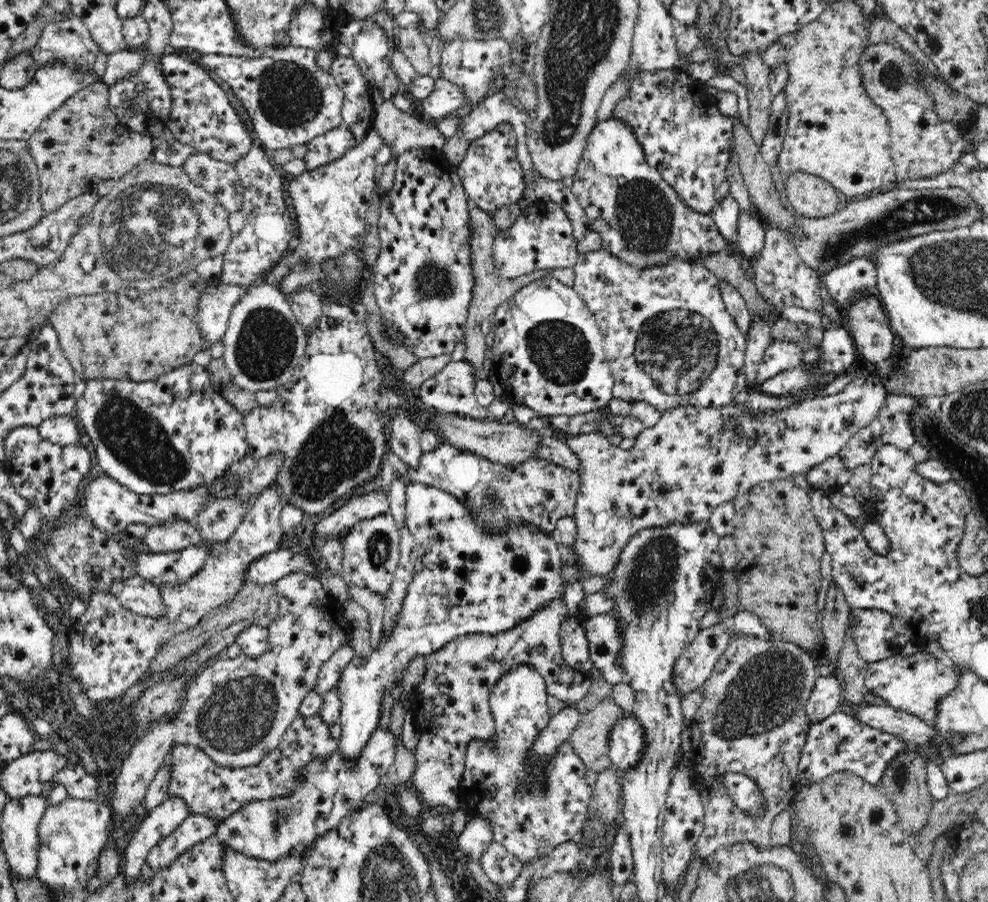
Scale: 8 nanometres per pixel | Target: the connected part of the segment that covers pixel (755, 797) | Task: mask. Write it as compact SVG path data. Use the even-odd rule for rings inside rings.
M742 774L725 775L722 780L738 807L756 815L763 812L763 799L754 781Z

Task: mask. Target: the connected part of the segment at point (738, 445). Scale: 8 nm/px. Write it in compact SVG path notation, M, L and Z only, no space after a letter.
M872 374L870 376L860 375L854 377L844 388L836 394L815 395L808 394L808 398L800 401L794 401L785 407L773 411L752 411L752 409L746 409L746 403L738 403L732 400L732 402L718 408L714 407L699 407L686 405L671 409L664 409L659 413L659 419L656 424L649 427L643 427L643 429L635 437L635 443L630 449L622 449L622 447L615 446L608 440L608 437L604 436L601 431L589 432L588 434L581 435L570 435L570 438L566 441L568 447L572 448L580 459L582 459L582 470L580 470L580 489L577 494L577 500L575 503L575 514L574 521L576 521L576 540L570 545L576 562L574 566L570 566L566 562L562 562L561 568L561 579L563 586L566 587L568 584L574 584L574 582L582 583L583 580L593 576L606 576L611 573L620 558L621 550L626 546L628 540L641 532L643 529L648 528L667 528L673 526L675 523L682 525L691 523L700 523L705 521L709 523L709 519L712 517L712 513L716 508L724 505L728 502L734 502L735 498L748 493L752 488L755 488L760 483L769 483L770 481L778 479L790 479L794 476L806 476L807 472L810 472L814 466L822 464L828 458L836 456L846 443L852 438L853 434L856 434L861 428L869 425L878 413L882 406L884 406L886 397L888 396L886 388L880 384L879 374Z

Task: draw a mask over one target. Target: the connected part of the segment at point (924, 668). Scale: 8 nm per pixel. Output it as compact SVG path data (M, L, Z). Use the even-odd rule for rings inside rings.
M921 648L913 654L902 655L901 652L869 663L865 672L865 691L870 698L878 702L894 707L896 710L907 712L912 716L918 716L920 720L932 720L937 715L937 700L947 695L957 683L956 668L945 659L936 659L930 651Z

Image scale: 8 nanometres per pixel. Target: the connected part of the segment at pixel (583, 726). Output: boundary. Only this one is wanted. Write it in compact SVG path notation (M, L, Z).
M611 697L581 715L568 741L586 766L600 772L613 764L609 757L607 736L611 726L626 715Z

